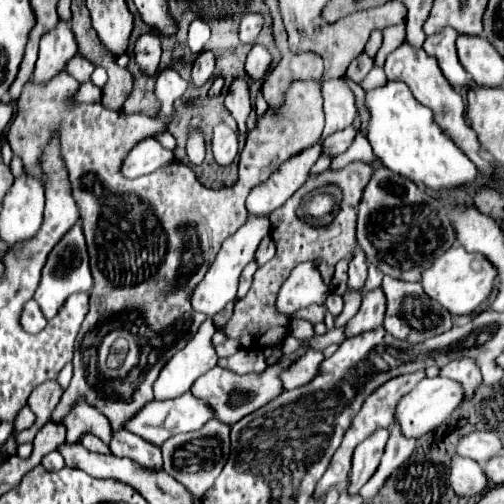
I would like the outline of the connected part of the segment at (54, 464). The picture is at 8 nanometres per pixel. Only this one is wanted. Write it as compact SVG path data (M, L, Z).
M54 451L54 453L50 453L50 455L46 455L46 457L42 459L42 465L44 465L48 471L58 471L58 469L64 467L64 457L60 455L60 451Z

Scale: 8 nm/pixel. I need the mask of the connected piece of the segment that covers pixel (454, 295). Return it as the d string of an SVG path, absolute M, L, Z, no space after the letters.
M456 243L426 271L422 277L422 287L426 289L426 295L442 303L442 307L446 307L452 315L472 315L490 299L496 277L496 267L482 253L468 253Z

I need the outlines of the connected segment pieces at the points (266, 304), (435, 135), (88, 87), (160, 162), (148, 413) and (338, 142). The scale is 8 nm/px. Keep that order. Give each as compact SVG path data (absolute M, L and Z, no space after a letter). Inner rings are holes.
M354 161L348 167L338 169L338 171L326 169L326 171L322 171L316 177L308 177L308 181L282 207L278 207L276 211L270 213L272 239L276 243L276 255L274 255L272 261L268 261L264 267L260 267L254 273L254 283L250 287L248 295L244 299L236 301L234 313L232 313L230 321L222 329L226 337L238 339L242 349L246 349L246 351L264 351L266 347L272 347L272 345L278 345L278 343L284 341L284 337L290 333L288 325L290 325L292 319L304 319L304 321L310 321L312 325L324 321L326 305L316 305L314 303L314 305L308 305L308 309L298 309L292 315L284 315L284 313L280 313L276 309L276 297L278 297L278 291L280 291L282 283L288 279L290 271L298 263L320 261L318 263L318 271L320 271L324 283L328 285L332 281L332 277L334 277L336 263L342 257L350 257L352 255L352 251L356 247L356 215L358 215L358 205L360 205L360 199L362 199L362 191L364 191L364 187L368 185L368 181L372 177L372 171L374 169L370 165L366 165L366 163L362 163L362 161ZM326 183L336 183L344 191L344 199L342 199L340 211L334 217L332 225L324 227L324 229L314 229L306 221L300 221L296 217L296 209L300 207L304 195L308 195L310 191L316 191L318 187L322 187Z
M390 81L386 87L366 93L366 105L372 115L366 137L374 153L390 171L414 183L422 183L432 191L458 189L474 183L478 175L474 163L470 163L454 141L444 135L444 131L434 123L432 111L418 103L404 83Z
M92 82L82 83L80 89L74 96L74 102L78 103L98 103L102 98L102 89L96 87Z
M144 139L126 157L126 163L122 165L122 175L128 179L135 179L164 167L164 163L170 161L174 161L172 151L164 149L156 139Z
M186 393L178 399L148 403L146 407L142 407L142 411L138 411L138 415L134 419L130 419L126 423L126 429L140 435L140 437L144 437L146 441L150 441L154 445L162 445L166 439L170 439L174 435L188 433L188 431L198 431L200 427L204 427L214 417L216 417L214 409L206 401L194 397L192 393Z
M348 127L348 129L336 131L334 135L330 135L330 137L324 141L322 151L328 153L328 155L332 155L332 157L336 157L336 155L344 153L344 151L352 145L352 141L354 141L356 135L358 135L358 131L356 131L354 127Z

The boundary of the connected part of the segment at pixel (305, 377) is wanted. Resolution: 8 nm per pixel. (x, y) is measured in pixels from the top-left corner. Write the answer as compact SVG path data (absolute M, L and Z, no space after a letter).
M308 351L302 359L298 359L298 363L294 363L294 367L290 367L290 371L286 371L286 375L282 375L282 383L286 383L286 389L294 389L310 383L318 375L322 361L324 361L322 353Z

